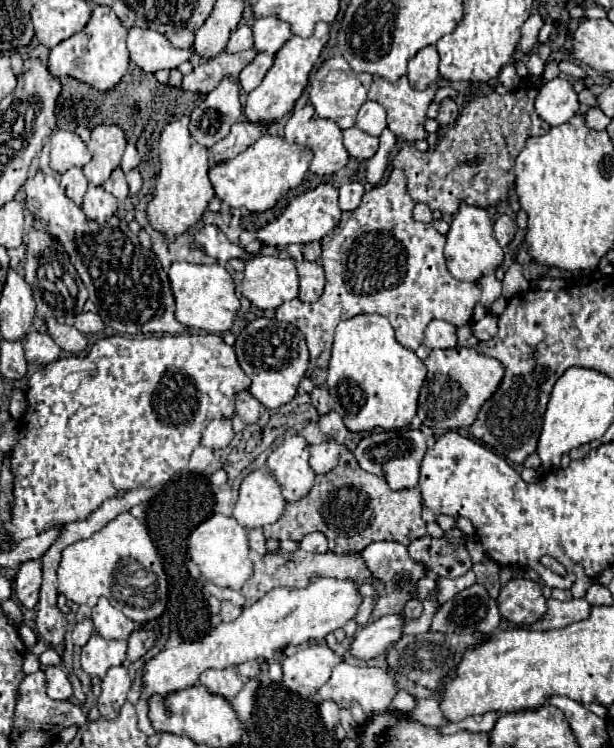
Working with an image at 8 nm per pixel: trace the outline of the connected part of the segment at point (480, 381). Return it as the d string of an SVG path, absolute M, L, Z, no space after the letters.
M456 346L450 350L432 350L424 364L428 368L428 376L420 390L418 418L424 426L440 430L468 428L504 376L504 368L498 360L482 356L474 348Z

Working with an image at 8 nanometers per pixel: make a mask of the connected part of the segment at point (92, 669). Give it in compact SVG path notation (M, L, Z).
M92 634L92 638L82 648L80 664L82 670L90 676L104 678L106 670L112 666L120 666L126 658L126 642L124 640L106 640L100 634Z

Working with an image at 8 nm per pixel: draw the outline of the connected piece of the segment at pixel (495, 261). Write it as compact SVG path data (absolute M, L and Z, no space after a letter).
M462 202L458 214L450 222L450 232L446 234L446 238L448 242L444 248L444 258L450 274L456 280L478 280L480 276L492 274L504 260L504 252L492 234L490 214L480 206L470 206Z

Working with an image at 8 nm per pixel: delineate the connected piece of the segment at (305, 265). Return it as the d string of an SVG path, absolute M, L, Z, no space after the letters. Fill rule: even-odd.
M300 262L296 264L300 276L300 294L298 298L304 302L314 302L324 290L324 270L318 262Z

